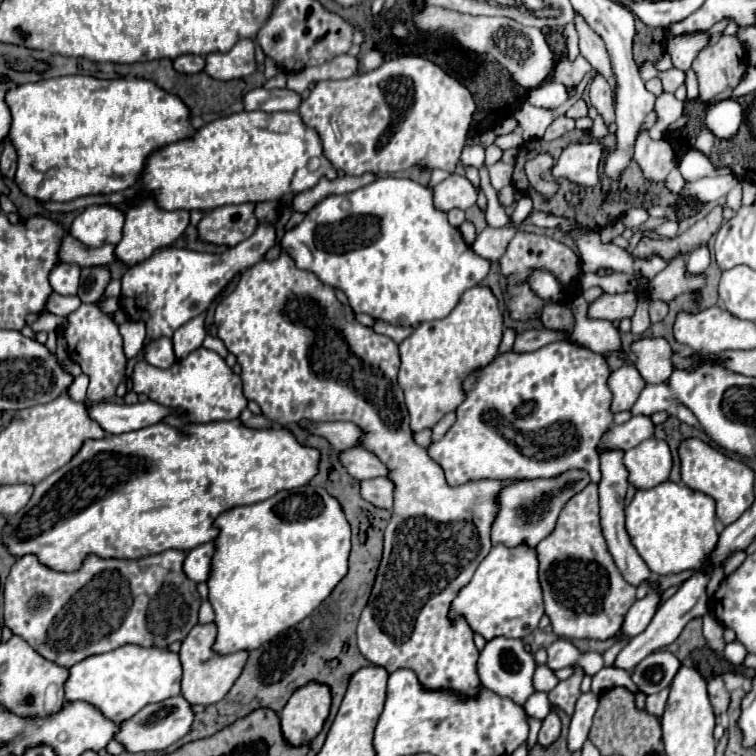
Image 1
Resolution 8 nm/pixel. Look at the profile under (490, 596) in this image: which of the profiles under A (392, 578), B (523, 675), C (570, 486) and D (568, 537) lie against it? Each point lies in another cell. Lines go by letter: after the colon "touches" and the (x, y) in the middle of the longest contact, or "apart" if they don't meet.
A: touches (459, 591)
B: touches (506, 637)
C: touches (514, 546)
D: touches (539, 581)

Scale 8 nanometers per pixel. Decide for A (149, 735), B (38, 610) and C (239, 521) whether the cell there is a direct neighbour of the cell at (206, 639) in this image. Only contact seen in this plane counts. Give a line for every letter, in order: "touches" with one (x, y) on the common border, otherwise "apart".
A: touches (185, 699)
B: touches (188, 632)
C: touches (217, 652)

